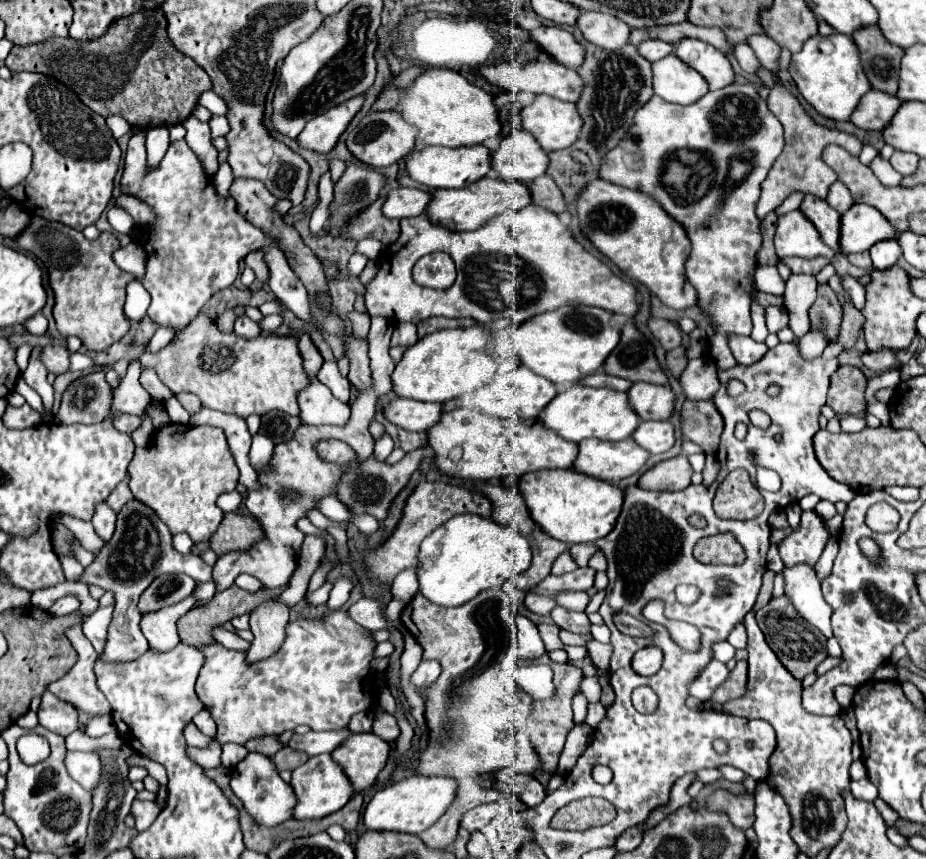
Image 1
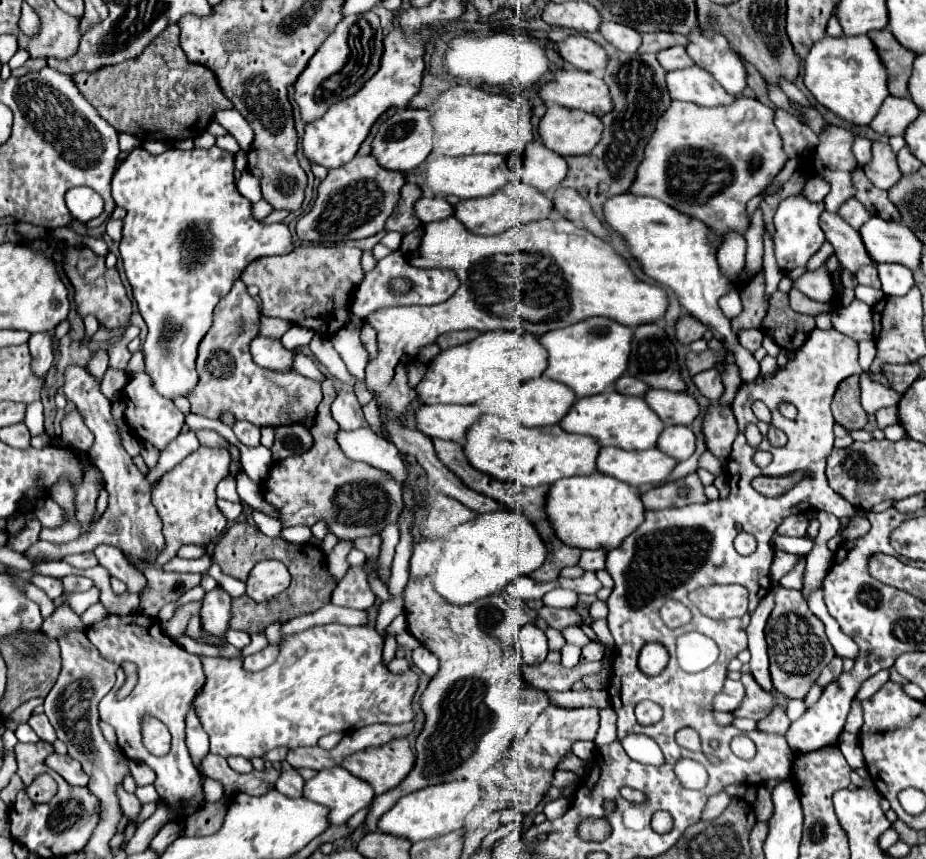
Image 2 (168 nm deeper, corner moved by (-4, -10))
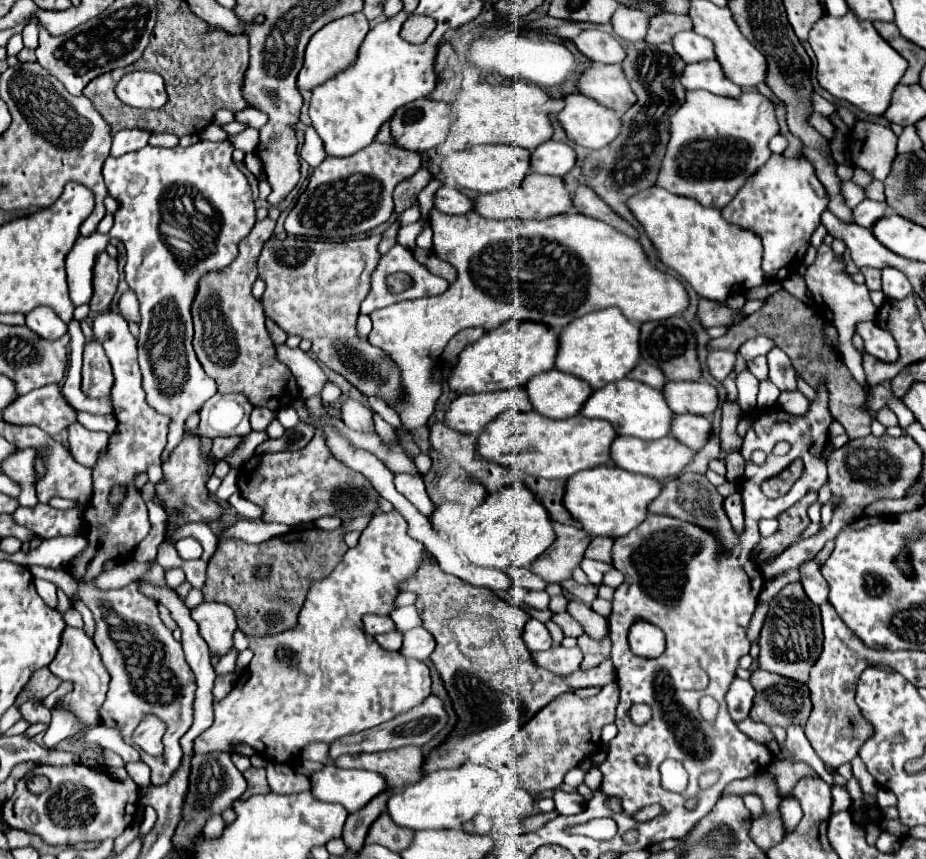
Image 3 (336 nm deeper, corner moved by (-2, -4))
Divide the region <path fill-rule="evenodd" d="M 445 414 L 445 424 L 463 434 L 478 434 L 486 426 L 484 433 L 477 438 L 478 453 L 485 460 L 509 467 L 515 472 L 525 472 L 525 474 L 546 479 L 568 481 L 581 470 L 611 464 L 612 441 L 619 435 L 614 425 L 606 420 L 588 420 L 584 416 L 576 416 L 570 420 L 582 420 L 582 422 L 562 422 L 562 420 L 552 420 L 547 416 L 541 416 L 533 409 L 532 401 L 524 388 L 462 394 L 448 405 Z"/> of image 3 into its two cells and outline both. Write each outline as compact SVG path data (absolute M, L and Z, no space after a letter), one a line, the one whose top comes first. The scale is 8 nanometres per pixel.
M524 388L462 394L448 405L445 424L463 434L478 434L502 412L531 412L532 409Z
M534 409L531 412L502 412L488 423L484 433L478 436L478 453L485 460L509 467L515 472L564 481L568 481L581 470L611 464L612 441L619 435L614 425L601 419L588 420L584 416L576 416L570 420L582 422L552 420L541 416Z

